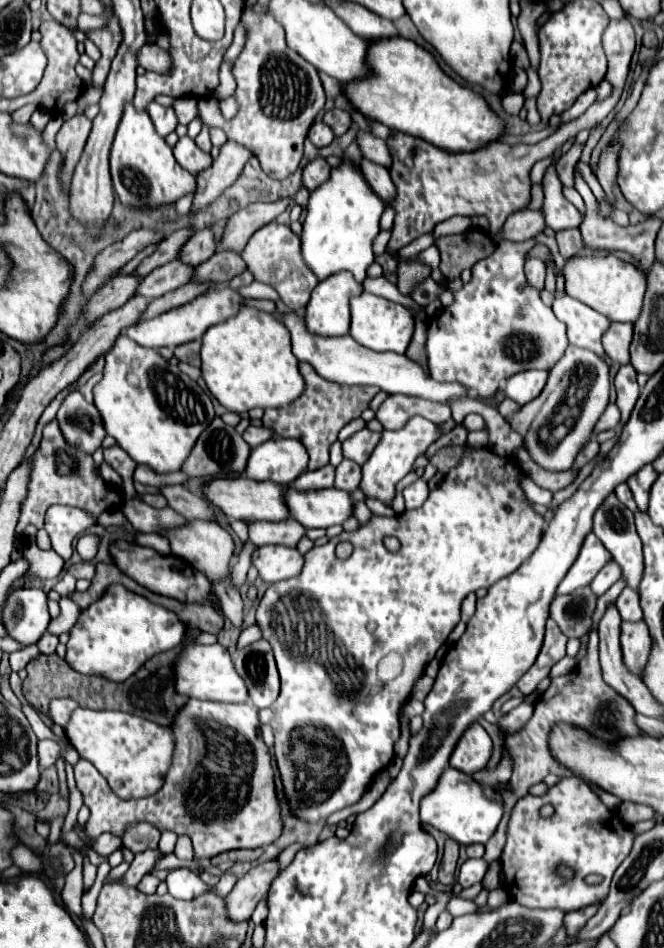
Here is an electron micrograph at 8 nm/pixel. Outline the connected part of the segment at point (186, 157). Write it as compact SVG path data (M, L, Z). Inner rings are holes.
M184 135L184 137L178 139L178 143L174 145L174 155L176 155L178 163L180 163L184 169L188 169L190 173L200 173L200 171L204 171L206 167L210 167L210 163L212 163L212 157L210 157L210 155L204 155L204 153L196 147L194 139L190 139L188 135Z

